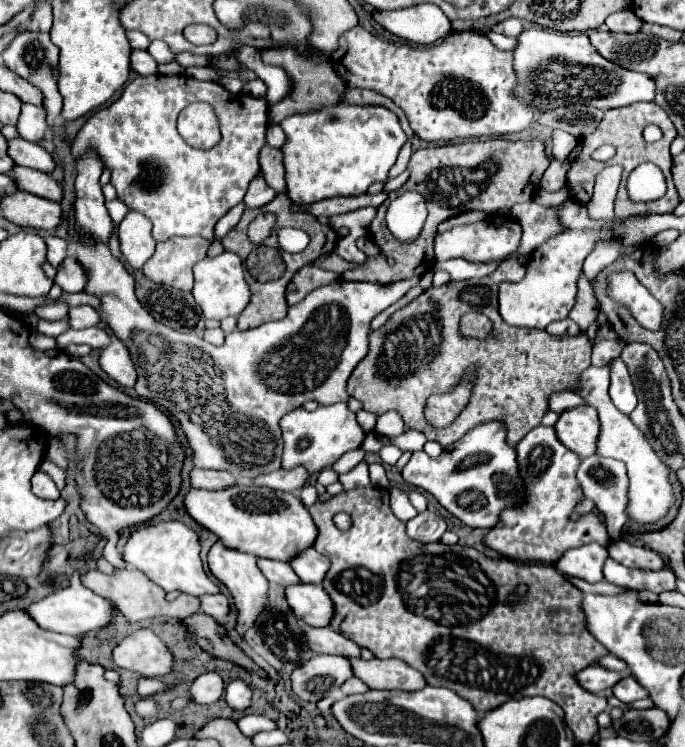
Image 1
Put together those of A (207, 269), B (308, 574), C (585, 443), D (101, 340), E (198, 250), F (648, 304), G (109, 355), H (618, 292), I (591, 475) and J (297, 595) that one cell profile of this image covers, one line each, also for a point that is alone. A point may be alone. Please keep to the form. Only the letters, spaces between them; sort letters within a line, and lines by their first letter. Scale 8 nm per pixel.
A
B
C
D
E
F H
G
I
J

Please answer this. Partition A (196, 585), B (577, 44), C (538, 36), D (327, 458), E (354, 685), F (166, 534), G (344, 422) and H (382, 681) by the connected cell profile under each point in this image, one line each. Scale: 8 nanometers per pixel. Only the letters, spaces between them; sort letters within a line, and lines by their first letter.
A F
B C
D G
E
H

